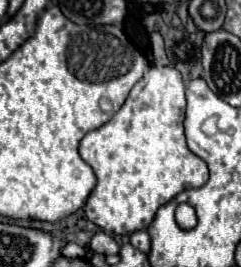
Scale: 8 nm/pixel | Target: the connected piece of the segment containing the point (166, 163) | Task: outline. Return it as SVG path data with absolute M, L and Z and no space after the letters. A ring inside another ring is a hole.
M173 66L151 68L129 92L129 98L121 106L121 110L101 128L83 136L79 152L81 158L93 168L97 176L97 186L85 204L87 218L97 224L107 234L131 234L135 230L145 230L155 212L165 206L165 202L173 200L179 192L187 188L199 188L209 180L207 164L195 156L185 140L185 84L181 72Z

